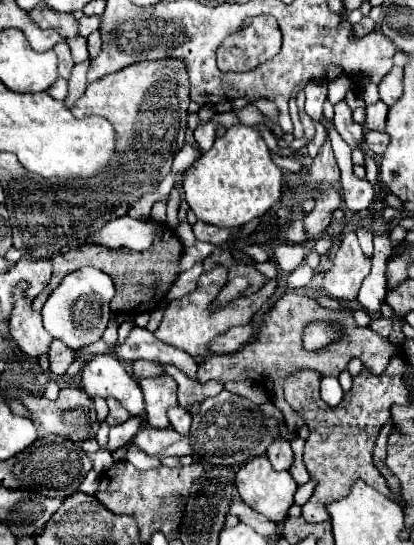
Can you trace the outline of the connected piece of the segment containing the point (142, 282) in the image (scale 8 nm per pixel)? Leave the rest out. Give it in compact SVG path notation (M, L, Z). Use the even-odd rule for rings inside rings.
M162 229L162 233L158 233L158 237L154 239L154 245L146 251L130 251L130 249L102 249L100 245L82 245L82 249L72 249L70 253L62 253L62 257L52 257L52 265L54 265L54 273L50 283L46 285L46 289L32 301L32 309L40 311L44 301L48 299L48 295L54 291L54 287L60 285L60 281L70 273L76 271L80 267L96 267L100 271L104 271L106 275L112 277L114 287L116 287L116 295L112 299L112 313L152 313L154 311L154 303L156 307L162 303L164 295L168 293L168 289L172 287L172 283L178 277L178 267L180 267L180 257L182 257L182 243L176 235L176 231L172 229Z

